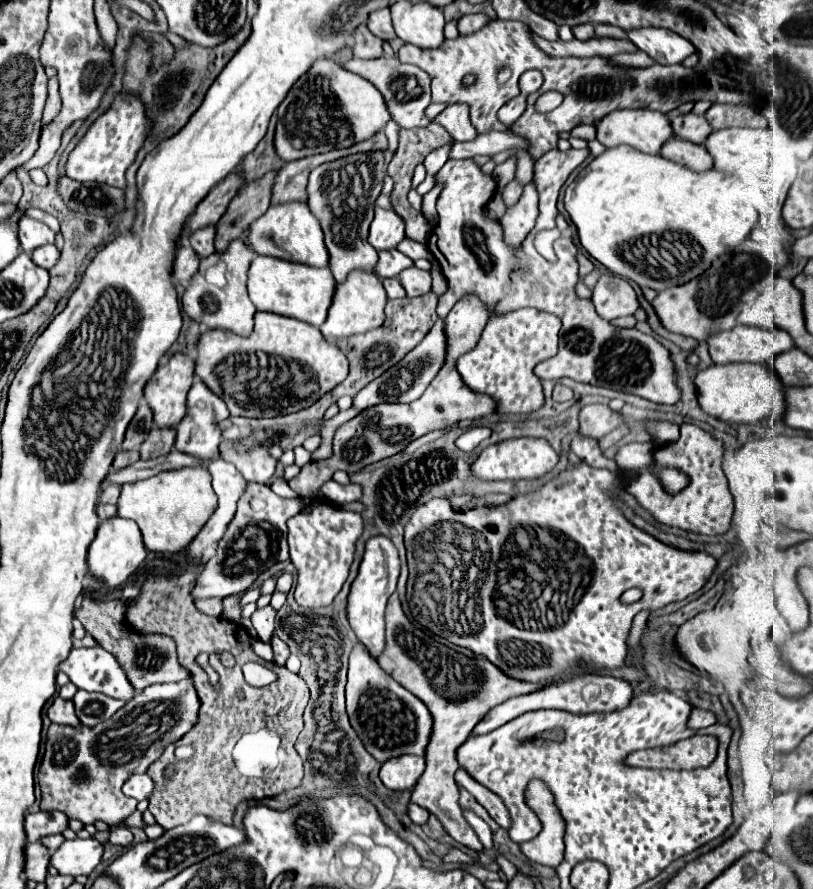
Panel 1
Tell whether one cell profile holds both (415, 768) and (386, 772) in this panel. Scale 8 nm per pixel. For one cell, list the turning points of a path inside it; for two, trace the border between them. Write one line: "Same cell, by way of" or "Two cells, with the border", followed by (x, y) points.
Same cell, by way of (400, 768)

